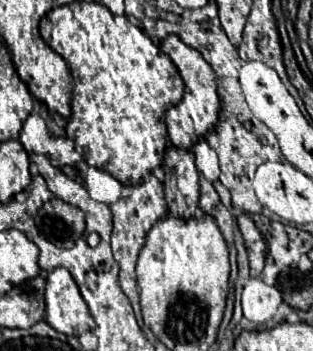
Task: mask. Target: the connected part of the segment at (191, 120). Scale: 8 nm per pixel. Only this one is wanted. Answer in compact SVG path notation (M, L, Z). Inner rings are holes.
M169 36L165 42L161 42L161 50L171 58L171 62L177 66L183 82L185 82L185 94L183 100L167 112L165 124L169 130L169 140L175 148L191 150L193 144L197 144L201 138L207 136L207 132L215 130L219 124L219 110L221 102L217 96L217 84L215 84L215 74L213 68L203 60L197 50L185 46L177 36Z

